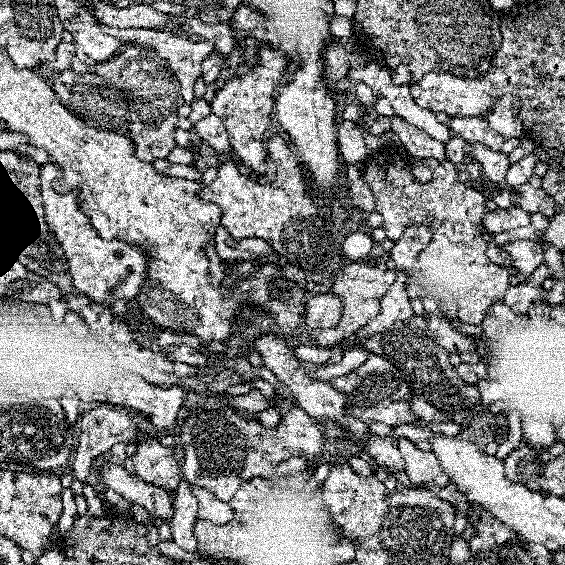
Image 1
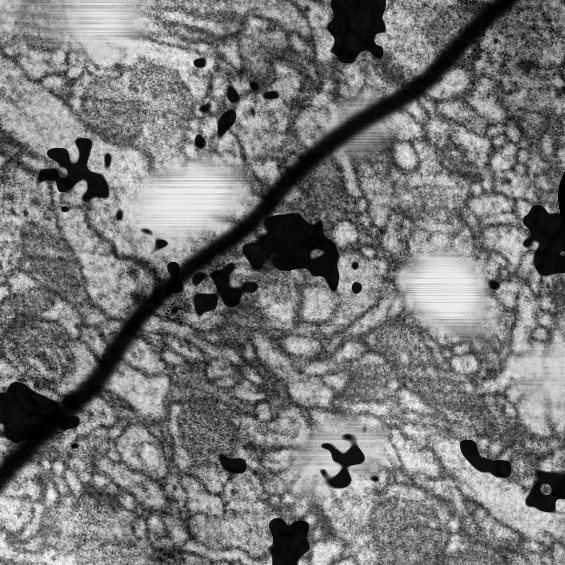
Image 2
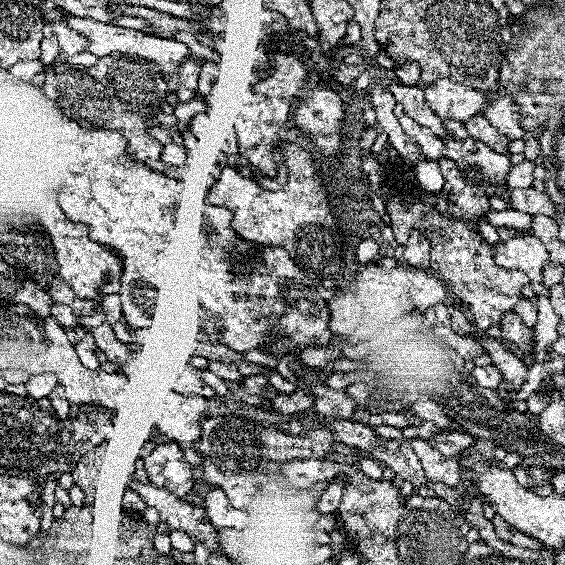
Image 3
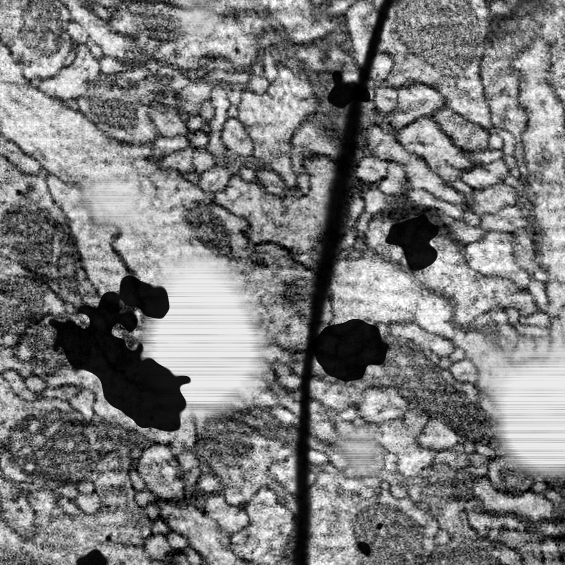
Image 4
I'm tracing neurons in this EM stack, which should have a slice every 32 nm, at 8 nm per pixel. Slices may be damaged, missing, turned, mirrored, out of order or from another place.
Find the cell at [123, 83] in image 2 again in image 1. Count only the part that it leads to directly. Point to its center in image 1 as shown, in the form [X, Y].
[136, 95]

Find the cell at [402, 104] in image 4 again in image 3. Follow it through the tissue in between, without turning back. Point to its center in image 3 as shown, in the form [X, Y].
[448, 98]

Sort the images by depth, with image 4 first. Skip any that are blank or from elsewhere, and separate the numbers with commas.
4, 3, 2, 1

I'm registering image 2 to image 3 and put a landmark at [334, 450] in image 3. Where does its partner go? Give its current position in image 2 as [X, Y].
[308, 437]

